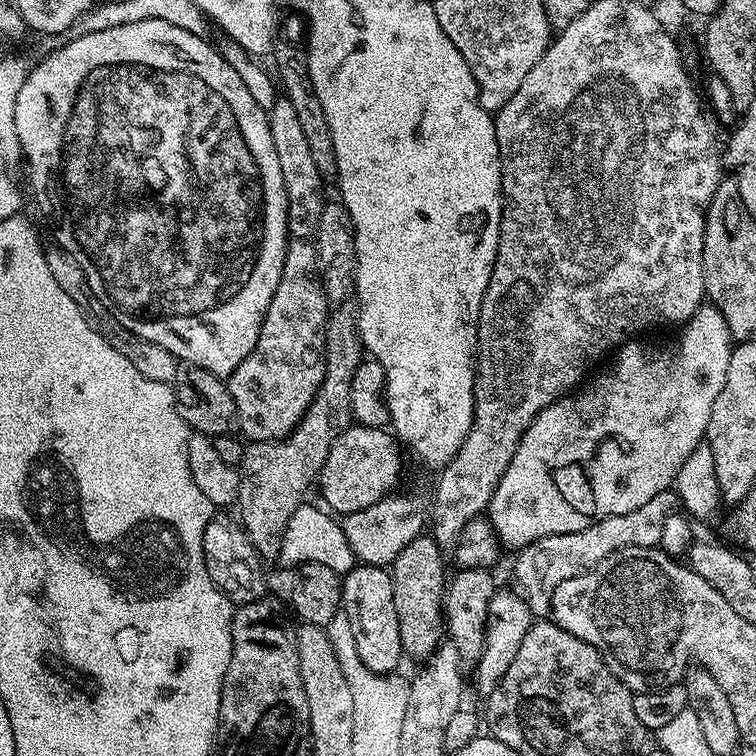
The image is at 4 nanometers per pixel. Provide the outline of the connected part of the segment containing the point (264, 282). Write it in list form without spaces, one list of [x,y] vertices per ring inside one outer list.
[[[156,20],[131,22],[130,25],[98,30],[97,33],[68,40],[57,52],[49,51],[43,57],[45,60],[29,71],[18,93],[14,127],[23,159],[28,159],[32,188],[56,227],[55,243],[69,252],[78,266],[82,266],[86,282],[90,282],[90,290],[98,294],[98,302],[102,302],[105,310],[114,314],[122,326],[138,334],[138,338],[146,338],[146,342],[162,346],[162,350],[170,350],[177,361],[202,366],[210,370],[210,374],[227,378],[238,362],[254,350],[266,310],[274,298],[274,290],[278,290],[288,245],[288,199],[282,186],[278,154],[274,154],[274,138],[270,134],[266,109],[254,102],[250,90],[246,90],[246,82],[238,78],[219,51],[208,43],[207,39],[192,32]]]

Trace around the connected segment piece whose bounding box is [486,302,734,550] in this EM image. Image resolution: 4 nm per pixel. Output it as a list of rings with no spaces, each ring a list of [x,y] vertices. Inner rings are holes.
[[[710,302],[701,304],[679,332],[680,337],[677,338],[676,344],[643,344],[640,341],[643,339],[640,338],[633,338],[621,344],[612,368],[606,369],[605,372],[597,371],[579,391],[561,396],[559,400],[543,408],[534,418],[534,422],[530,422],[530,426],[518,442],[518,450],[514,450],[514,458],[510,458],[510,466],[506,466],[506,474],[502,474],[486,509],[486,518],[492,523],[492,529],[505,549],[519,550],[550,534],[581,532],[586,530],[586,526],[594,526],[594,522],[607,516],[631,517],[632,512],[646,507],[659,492],[664,492],[667,488],[669,491],[675,485],[678,470],[682,470],[682,462],[686,462],[686,457],[692,453],[694,446],[705,443],[710,410],[714,410],[714,398],[718,398],[722,386],[726,386],[726,370],[730,370],[730,358],[734,347],[732,335],[726,326],[726,318],[722,318],[722,314]]]

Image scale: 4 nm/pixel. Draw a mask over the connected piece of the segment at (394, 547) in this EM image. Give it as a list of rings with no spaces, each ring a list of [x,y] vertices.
[[[416,492],[389,494],[362,510],[349,512],[342,519],[343,533],[357,561],[368,565],[389,567],[413,540],[421,535],[428,518],[428,502]]]

